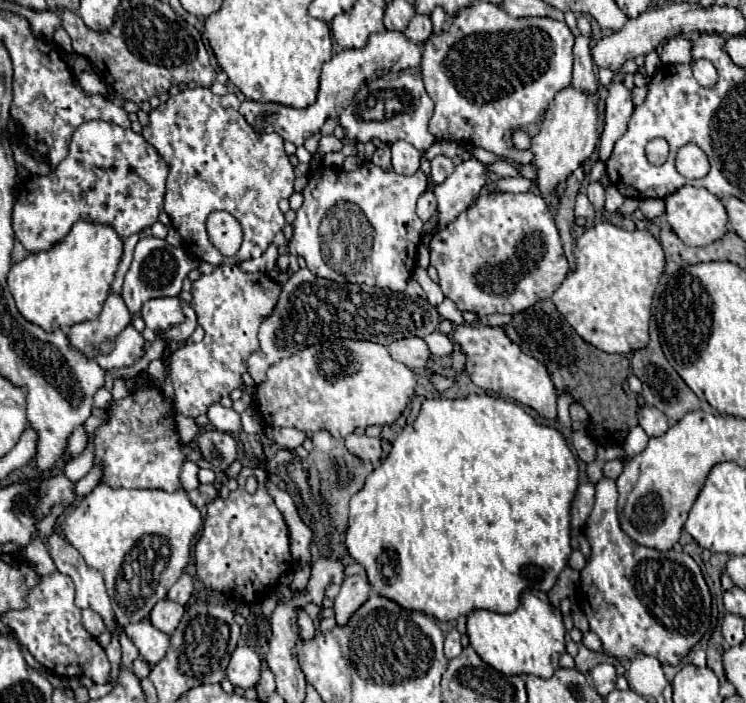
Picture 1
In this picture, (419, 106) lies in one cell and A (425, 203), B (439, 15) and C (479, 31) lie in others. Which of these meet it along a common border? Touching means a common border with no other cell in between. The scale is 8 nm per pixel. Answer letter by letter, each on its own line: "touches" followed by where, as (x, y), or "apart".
A: apart
B: apart
C: touches (431, 101)

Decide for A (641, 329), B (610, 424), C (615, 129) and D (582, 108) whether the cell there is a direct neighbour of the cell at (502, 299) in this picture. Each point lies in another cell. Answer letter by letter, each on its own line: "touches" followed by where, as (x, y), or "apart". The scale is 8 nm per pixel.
A: touches (560, 283)
B: touches (532, 306)
C: apart
D: touches (540, 194)

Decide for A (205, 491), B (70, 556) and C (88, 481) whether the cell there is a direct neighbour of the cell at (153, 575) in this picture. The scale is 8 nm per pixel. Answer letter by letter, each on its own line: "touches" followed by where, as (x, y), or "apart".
A: touches (192, 503)
B: touches (97, 571)
C: touches (88, 493)

